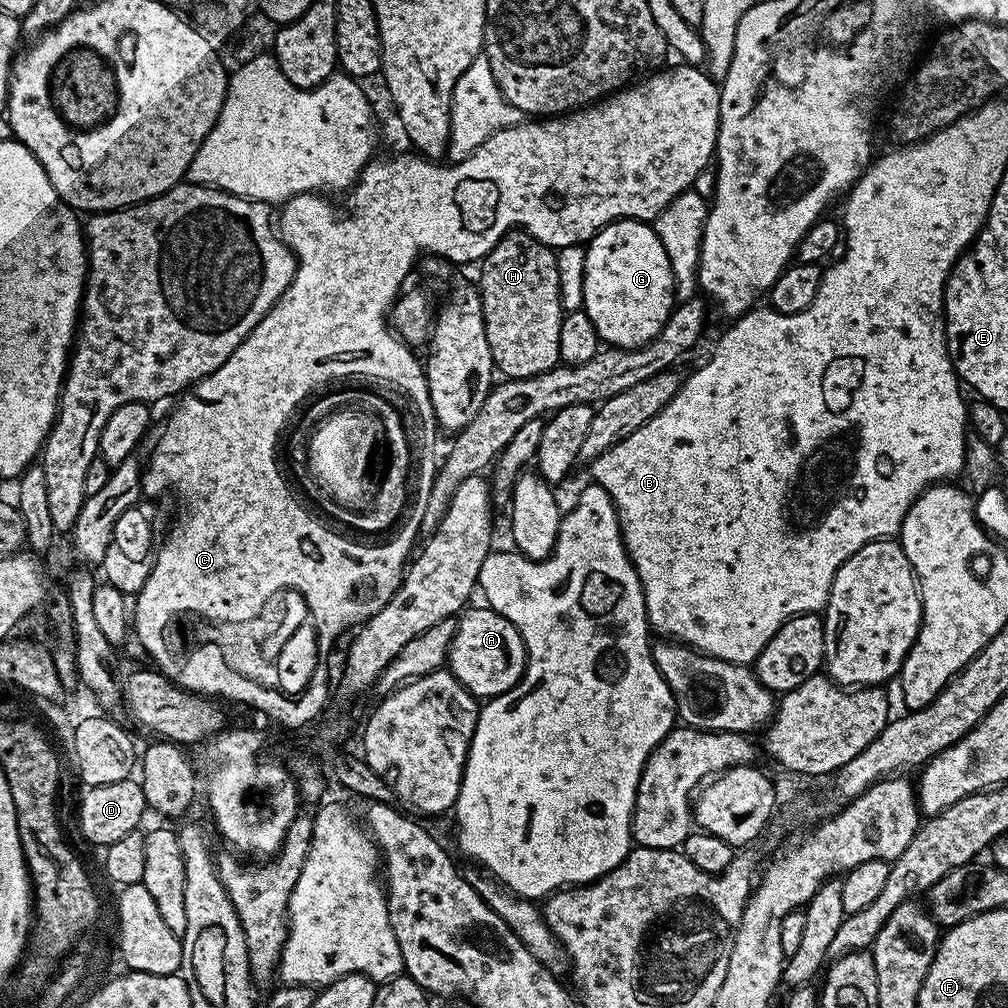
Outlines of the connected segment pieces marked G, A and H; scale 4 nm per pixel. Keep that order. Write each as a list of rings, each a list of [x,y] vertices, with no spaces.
[[[616,220],[600,229],[584,248],[584,307],[605,345],[634,349],[651,342],[671,315],[676,299],[670,258],[651,223]]]
[[[485,605],[465,607],[457,617],[446,664],[459,682],[478,700],[489,700],[512,689],[527,664],[527,652],[513,623]]]
[[[513,230],[500,239],[479,265],[478,291],[484,311],[486,342],[490,342],[492,362],[495,371],[499,375],[501,372],[501,377],[521,380],[542,374],[560,364],[558,330],[562,330],[565,311],[560,301],[560,267],[556,258],[557,253],[553,249],[538,242],[538,238],[529,232]]]

